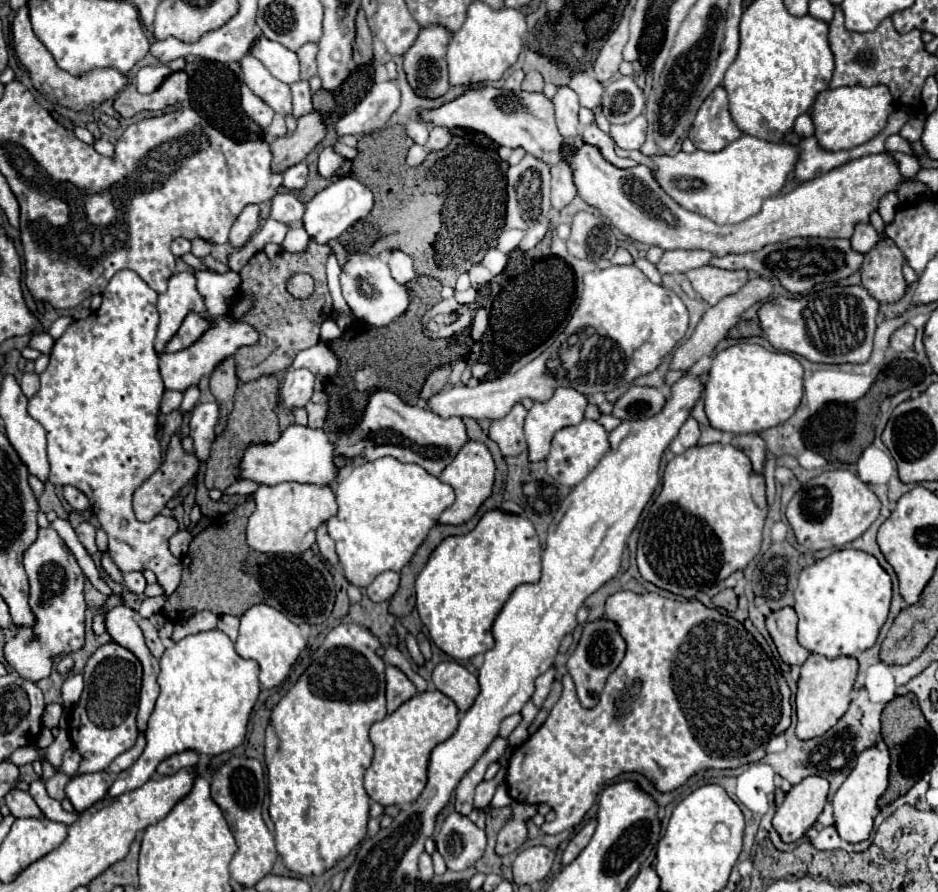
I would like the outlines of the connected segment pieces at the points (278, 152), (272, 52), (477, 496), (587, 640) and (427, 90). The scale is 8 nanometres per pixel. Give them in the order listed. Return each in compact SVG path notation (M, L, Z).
M315 109L297 119L297 129L289 137L277 137L271 141L273 171L285 171L291 165L301 163L315 145L325 137L325 119L315 115Z
M259 37L251 45L251 53L267 67L267 71L275 79L279 79L283 83L289 83L289 85L299 81L297 55L293 51L289 51L287 47L283 47L281 43L269 41L267 37Z
M467 441L459 449L455 459L439 475L439 479L443 483L451 485L455 489L455 495L457 495L455 503L447 511L443 511L439 523L461 525L461 523L469 521L477 513L481 503L491 495L491 491L493 491L493 477L495 477L495 463L493 463L493 457L491 457L491 451L487 449L487 445L479 443L479 441Z
M595 619L595 621L585 623L583 635L581 635L575 651L569 655L569 661L567 661L567 669L575 681L577 697L579 697L583 707L595 707L597 705L609 673L621 663L623 655L625 655L625 641L621 639L613 621Z
M431 23L419 31L415 43L405 53L403 69L417 95L439 97L449 89L445 59L449 39L451 31L439 23Z

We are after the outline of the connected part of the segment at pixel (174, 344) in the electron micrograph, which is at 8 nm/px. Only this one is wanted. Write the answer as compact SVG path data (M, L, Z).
M189 313L189 315L185 317L185 321L181 323L179 331L177 331L177 333L173 335L173 339L167 343L165 353L173 353L173 351L181 351L181 349L189 347L191 343L195 343L195 341L203 335L205 329L209 329L209 321L203 319L203 317L197 315L197 313Z

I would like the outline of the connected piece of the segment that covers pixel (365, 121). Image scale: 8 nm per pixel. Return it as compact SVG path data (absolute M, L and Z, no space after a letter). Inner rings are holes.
M395 81L375 83L363 101L355 105L353 111L343 115L335 123L339 137L345 135L363 135L375 129L383 129L387 119L397 111L401 91Z

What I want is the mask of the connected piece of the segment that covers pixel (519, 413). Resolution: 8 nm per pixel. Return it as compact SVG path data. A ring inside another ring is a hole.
M515 403L515 407L503 417L493 419L489 425L489 439L493 439L501 453L507 455L519 455L527 449L525 435L523 435L523 421L525 421L527 409L521 403Z

